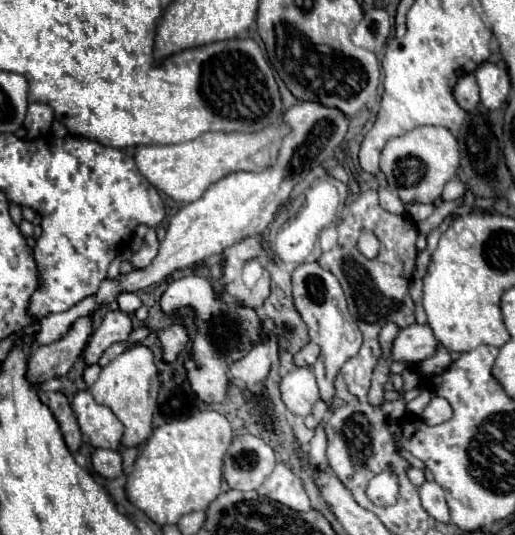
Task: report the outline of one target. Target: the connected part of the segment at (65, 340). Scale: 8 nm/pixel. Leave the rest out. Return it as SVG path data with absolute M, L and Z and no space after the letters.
M85 316L73 322L69 332L47 344L47 346L37 346L29 354L29 372L27 378L31 382L43 384L49 378L63 376L69 372L73 362L81 356L83 344L87 344L87 338L91 336L91 326L93 318Z

